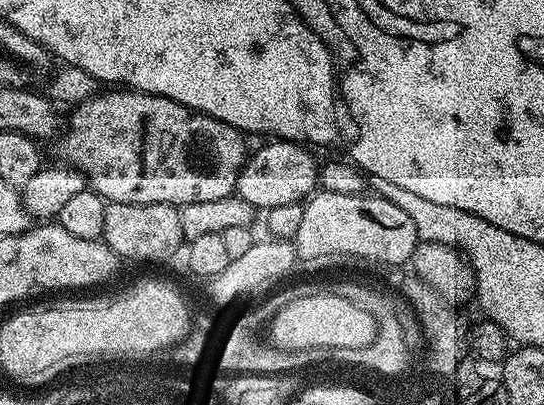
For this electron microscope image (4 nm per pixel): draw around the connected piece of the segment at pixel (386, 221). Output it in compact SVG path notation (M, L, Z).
M316 192L303 205L304 215L293 244L296 254L307 261L319 261L322 257L360 257L363 261L376 261L383 267L405 263L415 251L420 239L413 219L389 203L389 199L374 195L333 195Z

